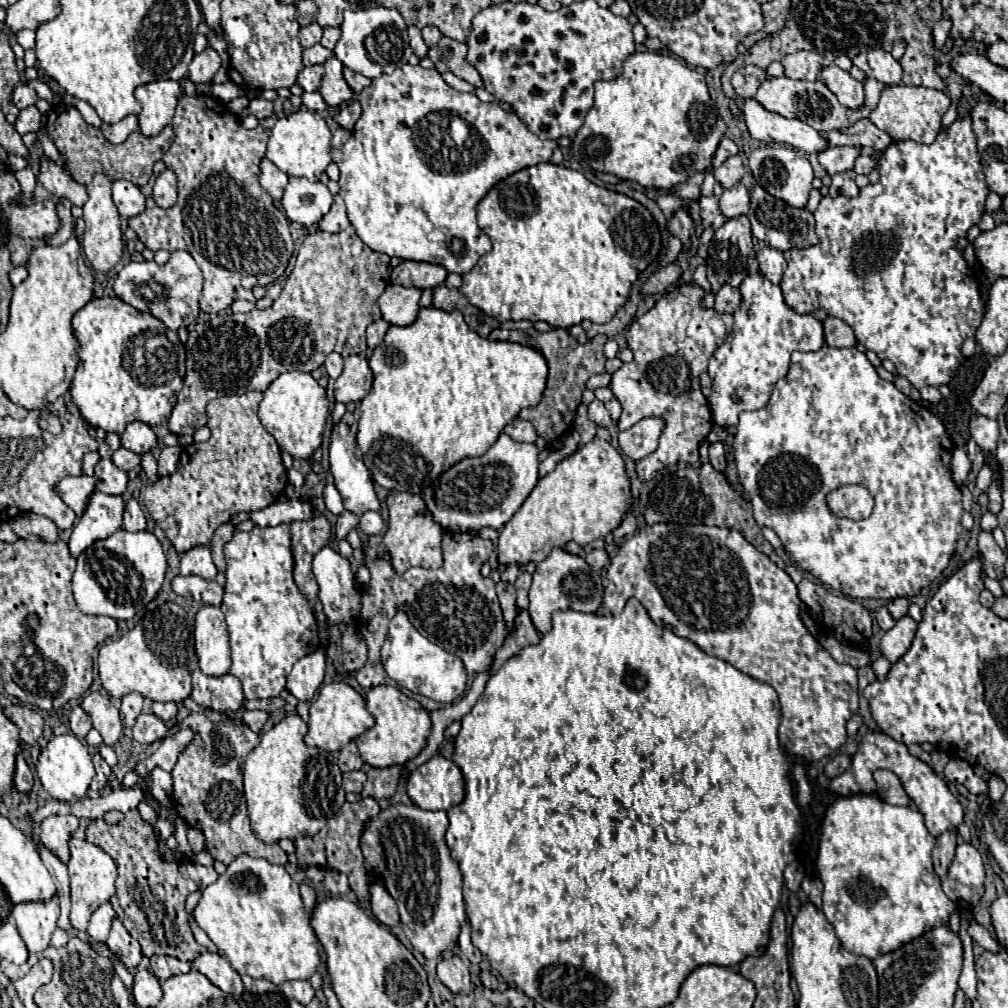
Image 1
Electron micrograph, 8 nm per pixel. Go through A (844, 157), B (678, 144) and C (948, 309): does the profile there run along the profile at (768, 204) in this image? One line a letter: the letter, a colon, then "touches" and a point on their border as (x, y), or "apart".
A: apart
B: apart
C: touches (816, 234)

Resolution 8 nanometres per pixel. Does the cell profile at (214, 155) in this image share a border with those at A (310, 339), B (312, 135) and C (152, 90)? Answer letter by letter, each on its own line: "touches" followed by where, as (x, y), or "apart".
A: touches (219, 313)
B: touches (267, 142)
C: touches (175, 108)

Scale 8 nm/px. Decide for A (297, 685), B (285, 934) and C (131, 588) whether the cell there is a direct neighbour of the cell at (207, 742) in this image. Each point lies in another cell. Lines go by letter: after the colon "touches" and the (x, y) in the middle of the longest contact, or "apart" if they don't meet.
A: apart
B: touches (256, 857)
C: apart

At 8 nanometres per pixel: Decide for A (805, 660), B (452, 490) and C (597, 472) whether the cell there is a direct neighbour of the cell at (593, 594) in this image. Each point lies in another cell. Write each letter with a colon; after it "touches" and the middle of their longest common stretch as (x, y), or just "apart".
A: touches (602, 598)
B: apart
C: touches (549, 552)

